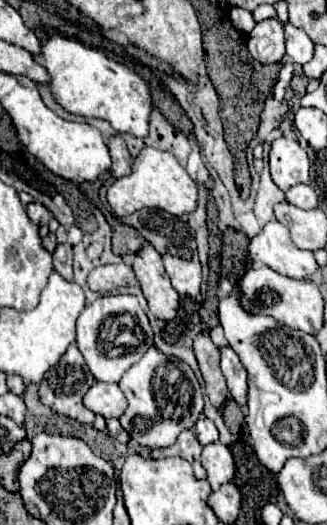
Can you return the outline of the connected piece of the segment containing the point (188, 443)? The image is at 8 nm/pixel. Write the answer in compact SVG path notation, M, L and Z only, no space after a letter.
M188 429L188 431L182 431L182 433L178 435L178 439L176 439L174 445L164 447L164 449L152 449L150 457L152 457L152 459L160 459L160 457L178 455L178 457L182 457L182 459L186 459L186 461L192 463L194 475L196 475L198 479L206 479L206 471L204 471L204 467L200 465L200 453L202 453L202 445L198 443L194 431Z

